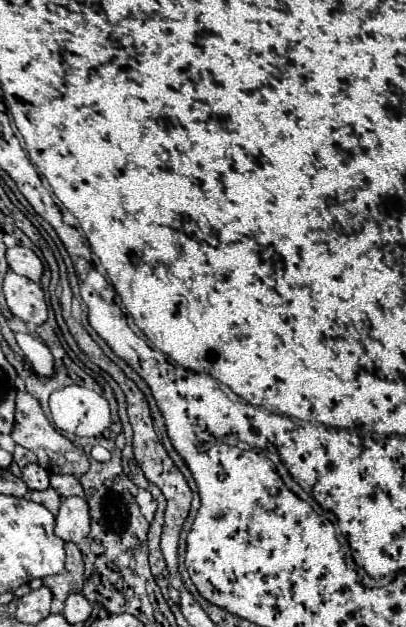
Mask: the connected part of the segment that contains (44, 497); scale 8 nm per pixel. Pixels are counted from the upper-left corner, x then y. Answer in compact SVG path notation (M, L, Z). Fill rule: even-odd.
M46 488L46 490L42 490L42 492L32 490L32 492L30 492L30 500L32 500L32 502L38 502L38 504L44 504L54 516L58 514L58 508L60 508L60 496L56 494L54 488Z

